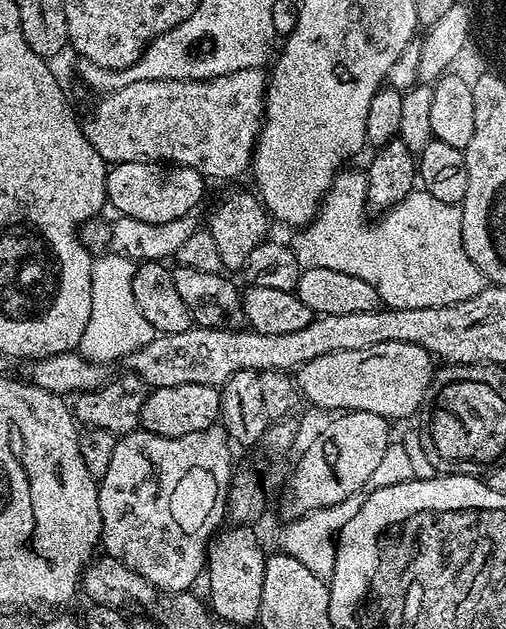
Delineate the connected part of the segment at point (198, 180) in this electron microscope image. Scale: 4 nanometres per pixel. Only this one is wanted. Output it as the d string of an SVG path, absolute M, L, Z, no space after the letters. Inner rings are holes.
M123 162L112 165L105 174L105 199L108 207L114 208L126 220L138 220L147 224L163 224L175 222L175 218L183 218L194 211L193 207L205 196L206 177L190 168L162 166L160 163L144 164L143 162Z

